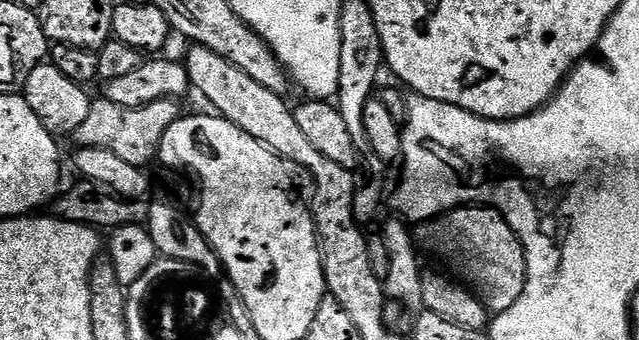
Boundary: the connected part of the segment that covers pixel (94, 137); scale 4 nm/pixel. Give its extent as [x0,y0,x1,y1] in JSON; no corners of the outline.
[72,97,180,168]

